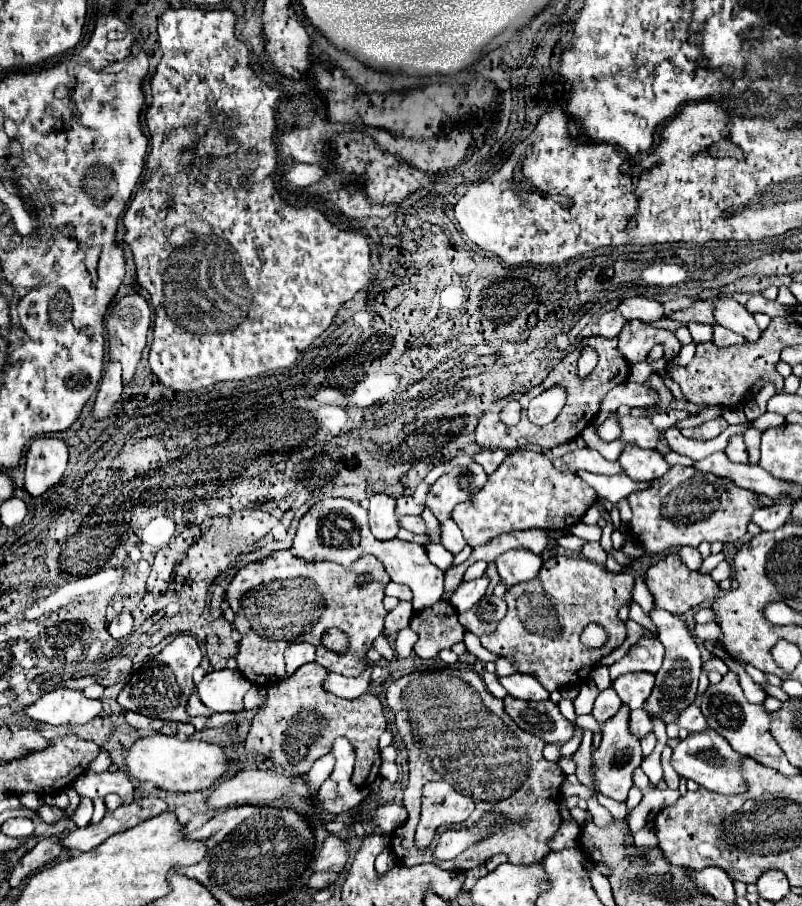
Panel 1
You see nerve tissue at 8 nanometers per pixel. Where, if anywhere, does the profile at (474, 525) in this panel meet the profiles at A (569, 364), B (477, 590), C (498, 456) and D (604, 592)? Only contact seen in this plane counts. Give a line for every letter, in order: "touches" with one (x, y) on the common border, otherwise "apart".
A: touches (528, 447)
B: apart
C: touches (500, 464)
D: apart

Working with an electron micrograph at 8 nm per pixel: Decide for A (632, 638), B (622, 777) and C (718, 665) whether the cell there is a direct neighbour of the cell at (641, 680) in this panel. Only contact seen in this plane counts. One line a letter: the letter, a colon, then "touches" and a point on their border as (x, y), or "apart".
A: apart
B: touches (626, 705)
C: apart

